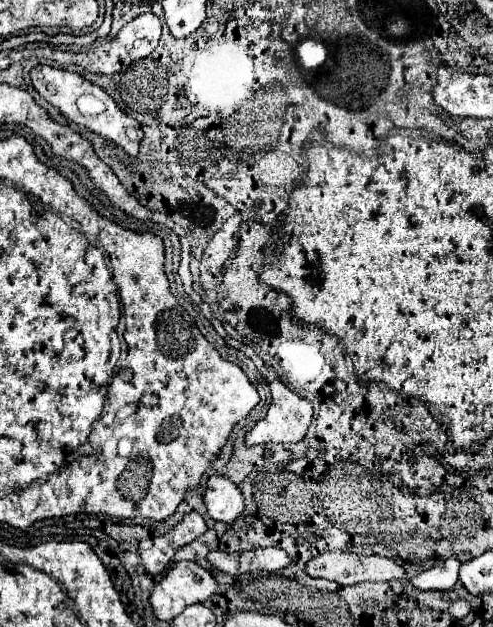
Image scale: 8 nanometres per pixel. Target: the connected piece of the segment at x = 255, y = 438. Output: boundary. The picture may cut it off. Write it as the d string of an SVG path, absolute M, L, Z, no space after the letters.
M255 357L253 363L257 365L259 373L269 381L273 401L271 401L271 405L269 405L267 415L265 415L263 419L259 419L259 421L255 423L255 427L245 435L245 445L247 445L247 447L253 447L253 445L261 445L261 443L297 443L297 441L301 441L301 439L305 437L305 433L307 433L309 423L311 423L311 413L313 413L311 403L309 403L307 399L299 397L297 393L293 393L293 391L273 373L273 369L271 369L267 363L263 363L263 361L257 359L257 357Z

